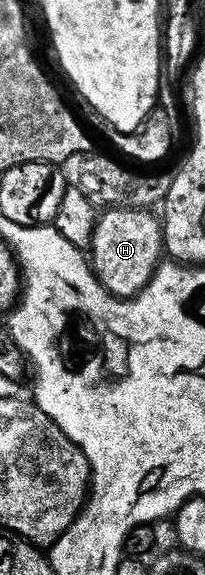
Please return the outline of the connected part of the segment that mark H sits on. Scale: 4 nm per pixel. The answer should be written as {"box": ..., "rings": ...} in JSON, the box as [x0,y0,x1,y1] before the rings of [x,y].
{"box":[90,208,164,296],"rings":[[[106,208],[97,215],[90,263],[96,281],[111,296],[137,296],[156,273],[156,265],[162,260],[164,233],[161,221],[157,217],[155,220],[152,214],[147,208]]]}

